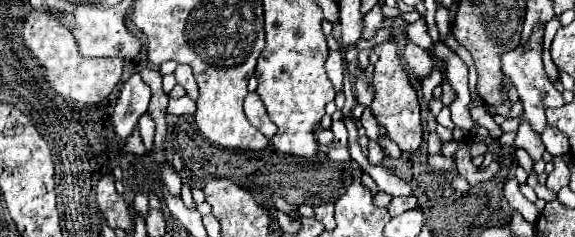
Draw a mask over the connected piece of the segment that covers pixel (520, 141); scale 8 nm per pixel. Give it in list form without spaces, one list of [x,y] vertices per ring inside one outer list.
[[[524,113],[520,117],[520,127],[518,127],[518,135],[516,135],[514,147],[528,151],[528,155],[532,157],[532,161],[542,159],[542,153],[544,153],[544,143],[540,139],[540,135],[530,129],[530,123],[526,121]]]

